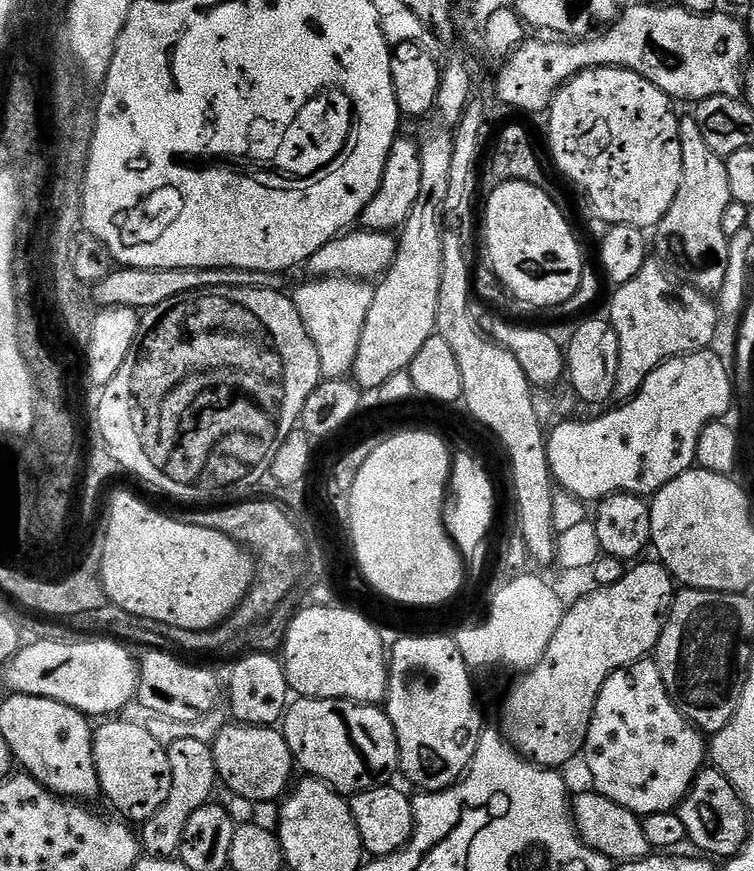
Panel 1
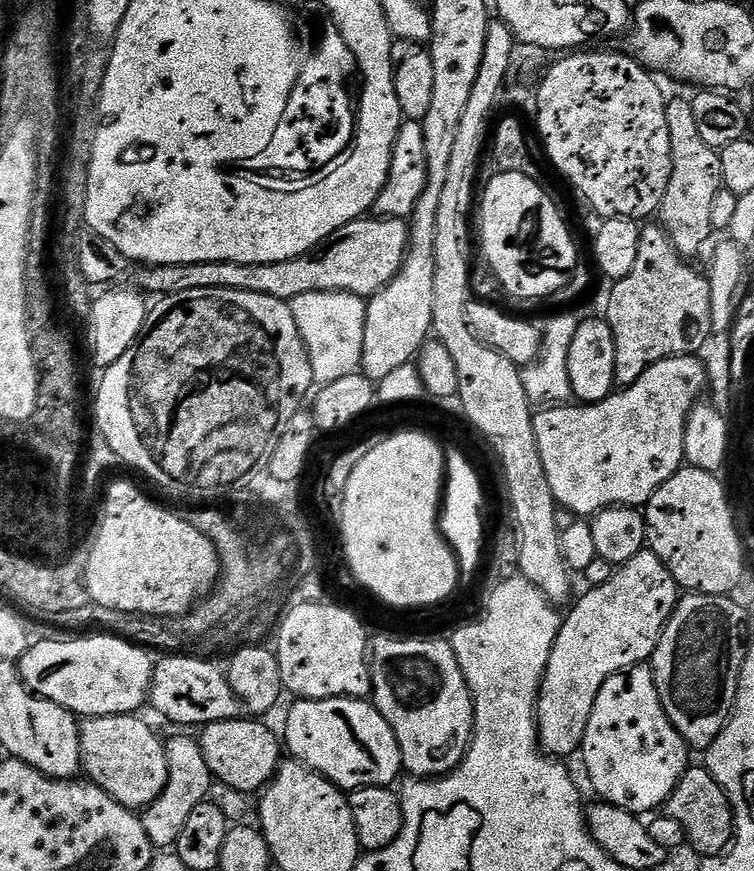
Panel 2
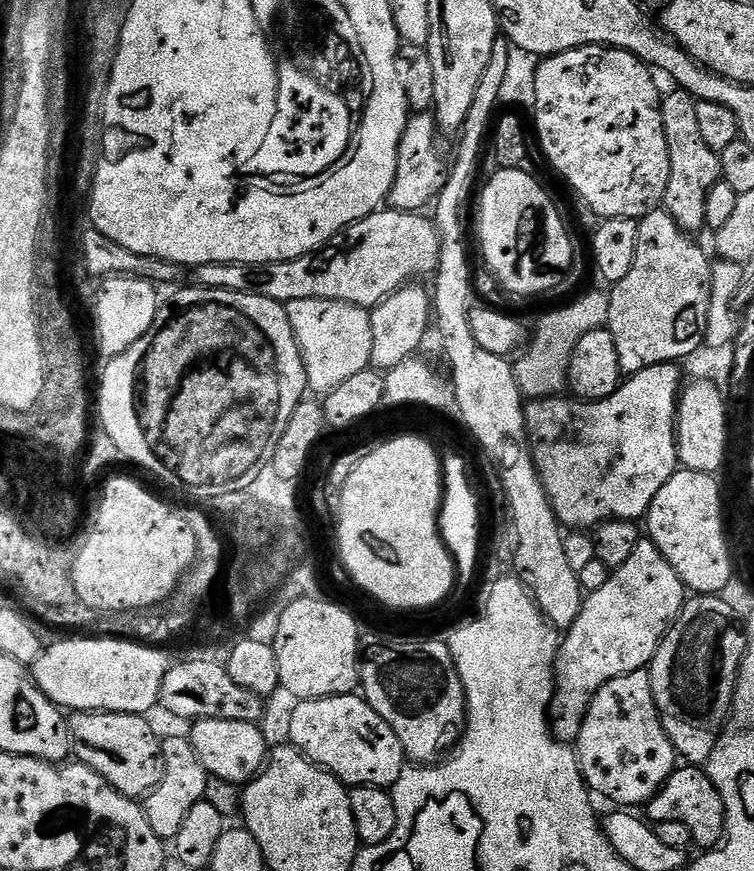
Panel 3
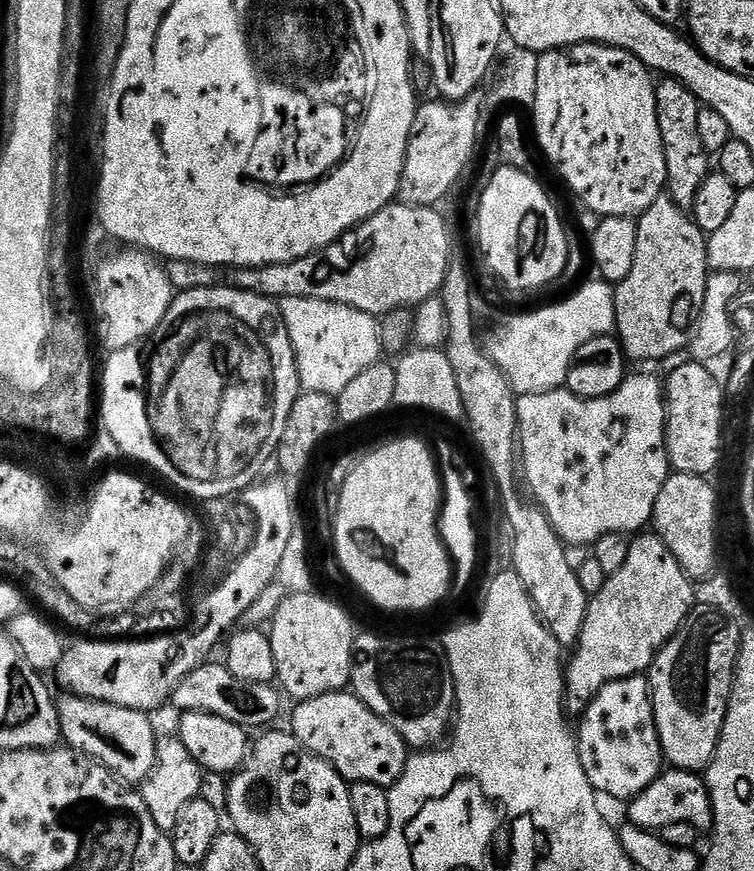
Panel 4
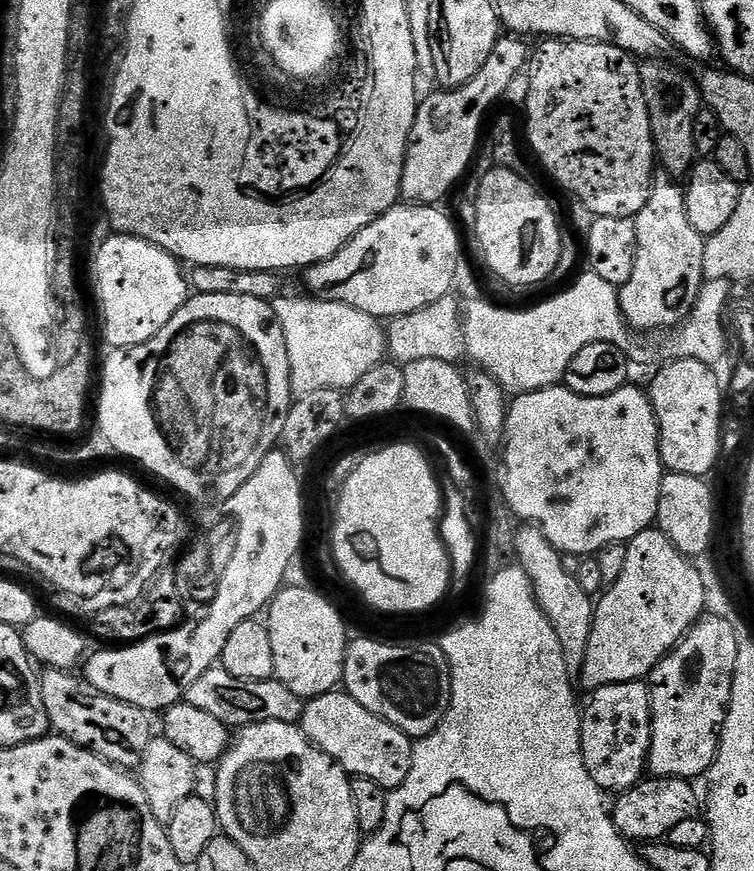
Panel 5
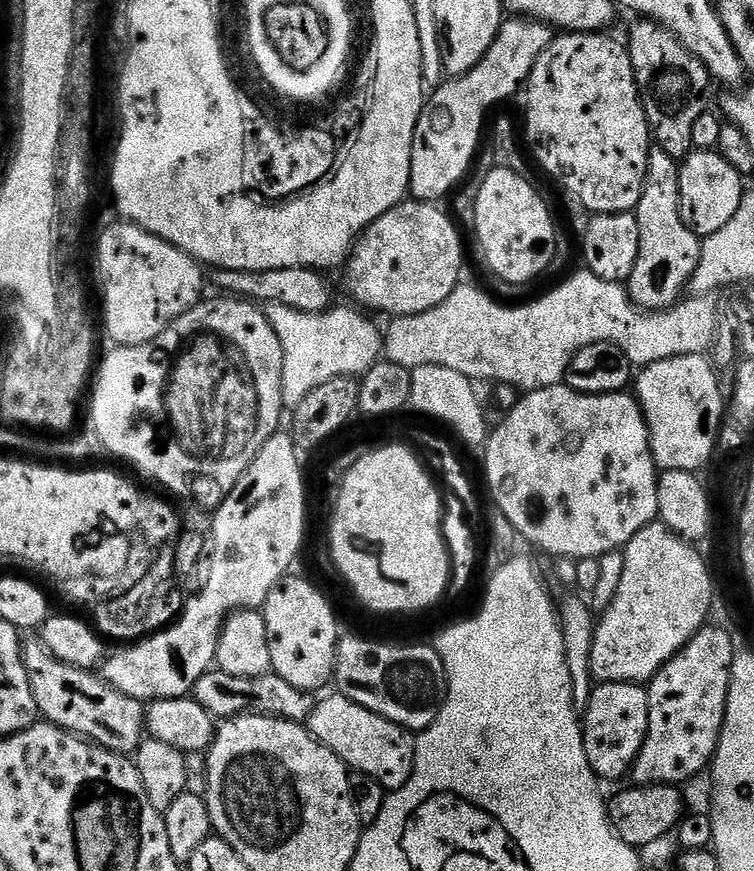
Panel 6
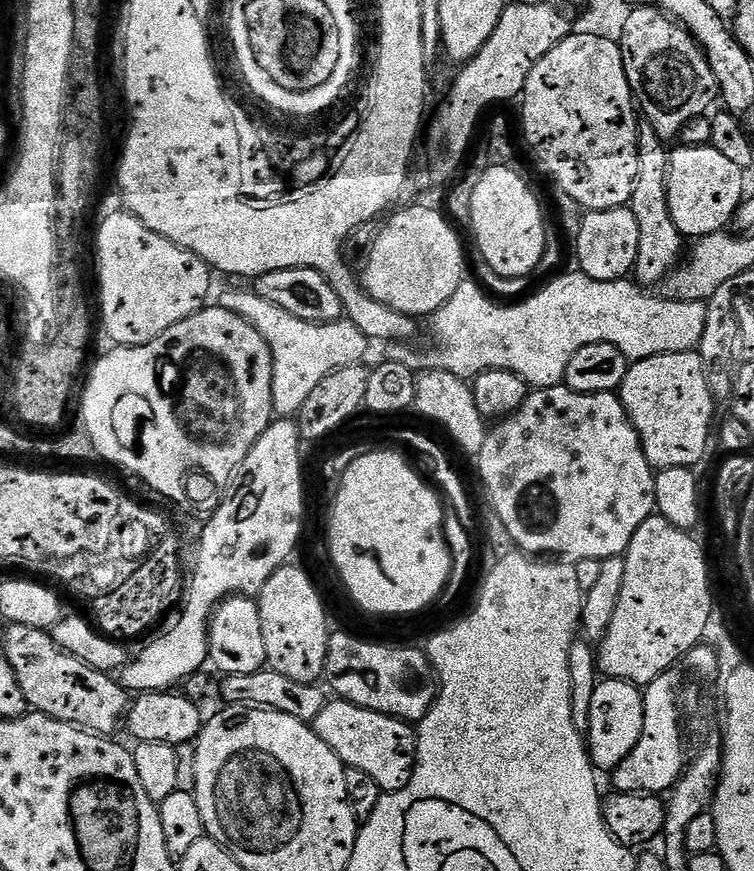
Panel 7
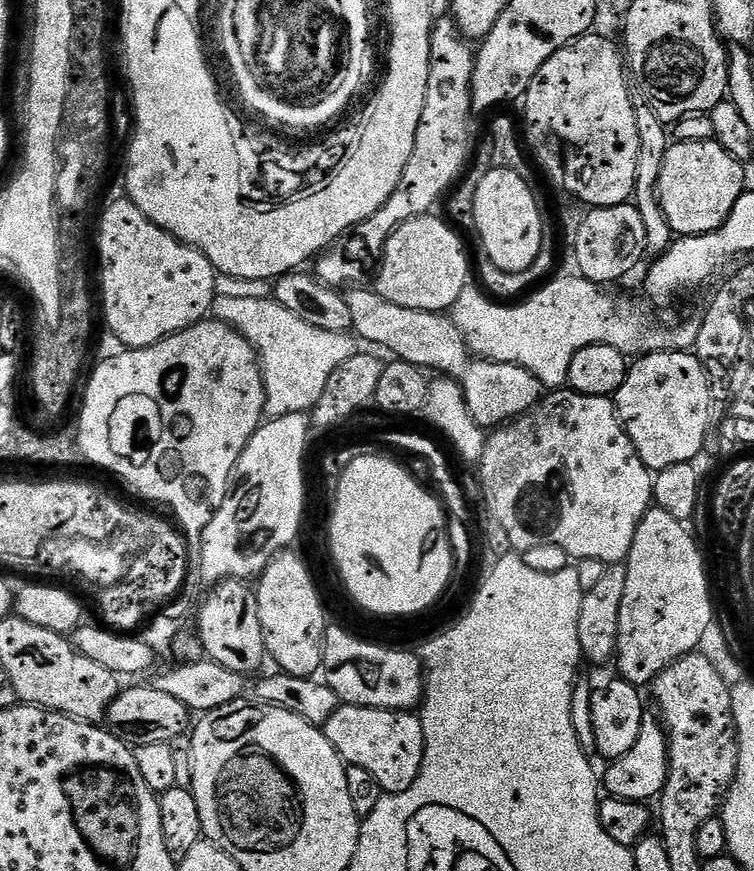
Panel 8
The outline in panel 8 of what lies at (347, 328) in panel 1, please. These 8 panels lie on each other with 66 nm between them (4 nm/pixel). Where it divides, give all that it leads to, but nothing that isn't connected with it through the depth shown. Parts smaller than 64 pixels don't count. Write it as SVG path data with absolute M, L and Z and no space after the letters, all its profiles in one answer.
M220 294L212 303L211 315L231 328L236 328L256 347L264 375L264 410L272 418L299 412L311 413L334 370L358 352L357 341L348 332L310 326L306 318L298 318L298 314L286 310L286 306L274 298L263 300L260 296Z

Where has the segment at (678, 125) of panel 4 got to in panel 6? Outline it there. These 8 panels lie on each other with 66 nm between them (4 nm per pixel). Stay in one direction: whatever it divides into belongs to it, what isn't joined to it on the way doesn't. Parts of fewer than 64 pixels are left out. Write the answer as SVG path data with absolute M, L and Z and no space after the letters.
M640 18L635 22L637 24L628 32L626 47L632 59L640 101L644 103L648 130L655 147L666 150L666 154L680 162L693 151L690 133L696 119L709 111L708 91L714 88L714 81L706 66L682 46L673 32L666 31L655 20Z

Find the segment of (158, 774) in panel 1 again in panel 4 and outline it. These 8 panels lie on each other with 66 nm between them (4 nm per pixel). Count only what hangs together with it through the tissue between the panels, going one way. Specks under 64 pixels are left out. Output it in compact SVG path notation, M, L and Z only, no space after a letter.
M64 694L56 700L58 722L63 743L77 752L97 760L108 771L129 785L136 786L156 769L158 732L152 729L149 713L107 704L101 700L85 700L82 696Z

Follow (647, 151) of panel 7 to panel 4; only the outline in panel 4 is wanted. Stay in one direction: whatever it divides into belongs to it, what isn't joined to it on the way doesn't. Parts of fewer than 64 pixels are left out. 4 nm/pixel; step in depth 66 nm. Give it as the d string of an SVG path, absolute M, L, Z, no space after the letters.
M659 196L652 205L636 220L638 246L634 246L634 266L630 274L615 285L616 331L615 335L624 347L624 355L629 361L664 360L675 352L689 347L690 333L700 318L708 290L710 269L707 260L708 241L706 234L685 209L673 202L671 196Z

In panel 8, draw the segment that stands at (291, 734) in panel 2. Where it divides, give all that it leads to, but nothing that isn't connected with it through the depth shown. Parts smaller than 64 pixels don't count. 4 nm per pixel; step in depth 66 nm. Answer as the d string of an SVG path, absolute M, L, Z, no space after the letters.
M341 703L322 725L324 736L345 765L362 766L378 778L385 793L401 792L414 786L418 770L422 770L424 735L419 715L412 710L386 710Z

